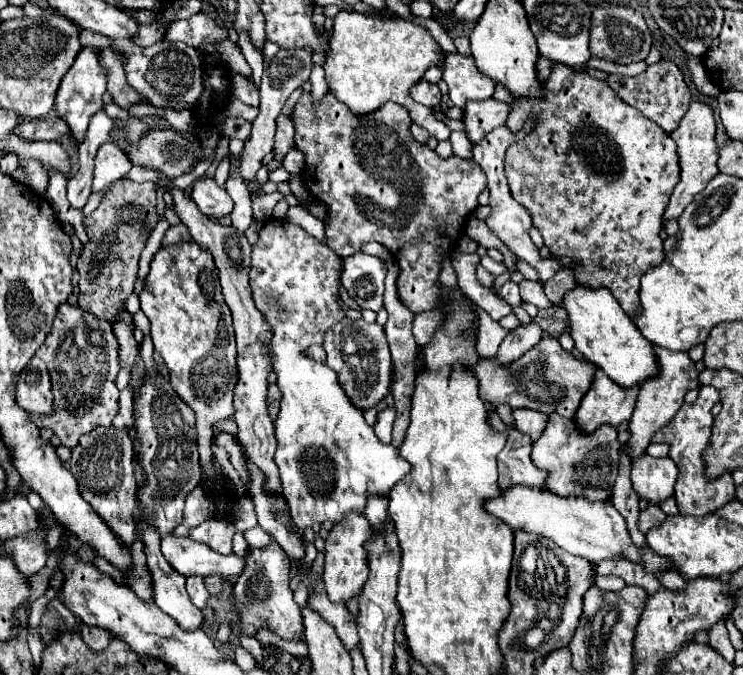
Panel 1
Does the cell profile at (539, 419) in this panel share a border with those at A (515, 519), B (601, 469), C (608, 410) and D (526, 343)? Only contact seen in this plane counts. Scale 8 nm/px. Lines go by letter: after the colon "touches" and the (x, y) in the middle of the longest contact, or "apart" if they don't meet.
A: apart
B: touches (543, 430)
C: apart
D: apart

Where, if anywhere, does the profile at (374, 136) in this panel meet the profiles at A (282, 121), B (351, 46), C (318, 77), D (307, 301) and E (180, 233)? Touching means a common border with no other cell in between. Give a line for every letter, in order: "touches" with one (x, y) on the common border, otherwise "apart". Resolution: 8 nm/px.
A: touches (294, 131)
B: touches (371, 110)
C: touches (319, 98)
D: touches (333, 250)
E: apart

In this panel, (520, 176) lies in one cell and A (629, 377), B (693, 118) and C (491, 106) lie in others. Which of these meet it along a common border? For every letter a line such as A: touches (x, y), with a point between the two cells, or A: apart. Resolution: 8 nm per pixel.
A: touches (612, 296)
B: touches (679, 177)
C: touches (508, 114)

